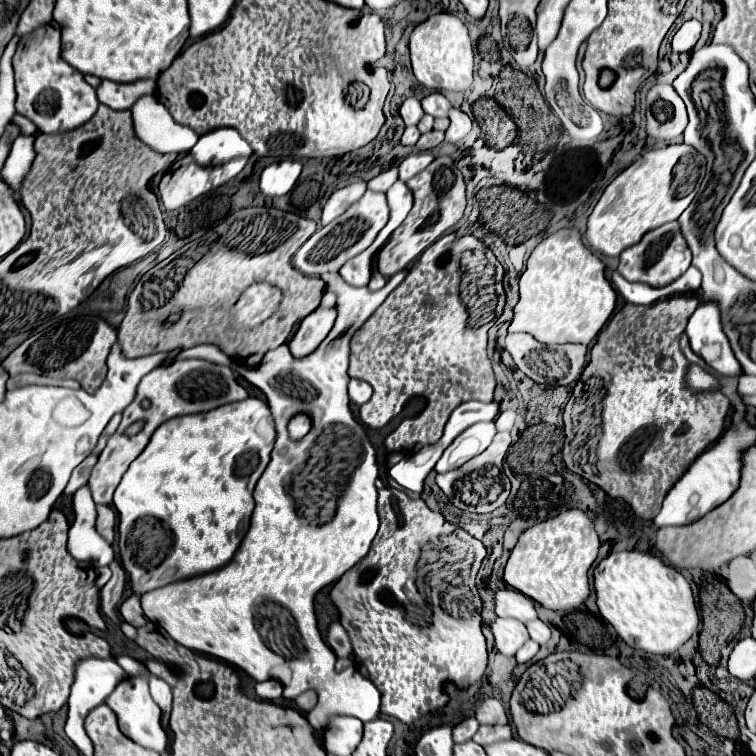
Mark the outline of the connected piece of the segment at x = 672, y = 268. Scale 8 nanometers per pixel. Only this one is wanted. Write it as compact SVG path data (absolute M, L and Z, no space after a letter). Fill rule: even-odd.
M665 223L657 227L655 231L649 231L637 245L625 249L621 253L621 261L617 271L627 279L627 281L637 281L637 283L647 283L655 287L665 287L673 283L681 273L685 273L691 267L691 251L679 231L679 223Z

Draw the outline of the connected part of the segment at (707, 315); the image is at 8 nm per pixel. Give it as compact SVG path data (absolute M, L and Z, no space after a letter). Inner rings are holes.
M701 301L695 313L691 315L685 333L691 341L691 349L721 377L741 377L743 375L741 363L733 355L729 339L725 337L721 329L717 305Z

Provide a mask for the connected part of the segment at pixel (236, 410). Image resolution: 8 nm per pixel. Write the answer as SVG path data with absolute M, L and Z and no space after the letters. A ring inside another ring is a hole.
M255 397L201 415L175 417L153 433L149 445L131 463L113 495L113 505L119 513L121 563L133 585L133 595L119 607L119 613L127 623L133 627L145 625L145 615L139 605L141 591L199 577L217 571L231 561L249 529L249 519L255 507L253 489L271 461L269 455L273 443L275 427L269 407Z

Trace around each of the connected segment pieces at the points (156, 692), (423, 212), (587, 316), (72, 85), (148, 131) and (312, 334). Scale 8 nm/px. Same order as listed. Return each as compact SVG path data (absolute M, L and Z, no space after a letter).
M153 675L149 677L149 687L151 687L151 697L163 711L163 727L167 727L169 713L171 713L171 687L163 679L157 679Z
M437 157L417 177L409 179L407 185L413 191L415 203L405 221L393 231L379 253L377 269L383 277L393 277L397 271L407 269L415 257L419 257L431 243L435 243L447 229L451 229L465 211L465 179L461 177L461 171L455 167L451 157Z
M559 229L533 249L527 269L519 279L519 293L521 299L515 305L509 331L525 331L545 345L589 345L603 329L617 303L617 293L605 277L605 265L583 245L577 229Z
M39 27L25 35L13 57L17 113L31 119L41 133L57 133L83 125L99 107L95 89L85 81L83 73L73 69L61 57L61 33L51 27Z
M153 95L141 97L131 107L131 113L139 139L159 153L187 153L199 139L193 129L175 123Z
M319 307L317 311L309 313L297 333L291 339L291 353L293 357L305 357L311 351L315 351L319 347L319 343L327 337L327 333L331 331L333 323L337 319L337 309L335 307Z

